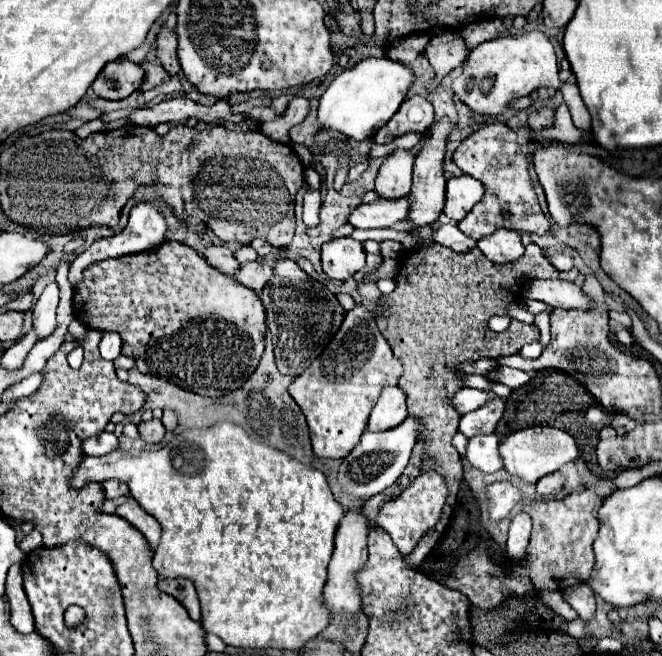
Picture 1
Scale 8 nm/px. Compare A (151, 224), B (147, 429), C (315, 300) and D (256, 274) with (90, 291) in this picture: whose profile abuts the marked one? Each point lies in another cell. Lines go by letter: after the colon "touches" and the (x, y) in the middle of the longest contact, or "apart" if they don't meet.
A: touches (118, 257)
B: apart
C: touches (264, 310)
D: touches (245, 286)

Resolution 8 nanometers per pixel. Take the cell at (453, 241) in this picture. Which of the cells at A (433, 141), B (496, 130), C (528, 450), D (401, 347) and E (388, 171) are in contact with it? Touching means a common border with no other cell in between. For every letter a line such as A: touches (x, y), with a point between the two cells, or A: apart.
A: touches (423, 226)
B: touches (464, 233)
C: apart
D: touches (453, 249)
E: apart

